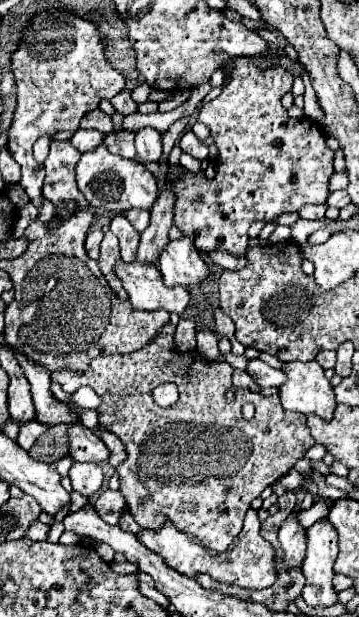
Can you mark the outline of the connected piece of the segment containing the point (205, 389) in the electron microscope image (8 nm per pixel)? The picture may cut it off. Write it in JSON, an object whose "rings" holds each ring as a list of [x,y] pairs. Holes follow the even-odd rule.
{"rings":[[[166,324],[166,330],[162,328],[162,332],[158,334],[158,338],[152,344],[148,344],[146,348],[142,348],[142,350],[136,350],[136,352],[126,354],[126,356],[118,356],[118,354],[114,354],[114,356],[100,356],[98,360],[92,360],[90,370],[86,370],[82,374],[78,374],[78,372],[52,372],[52,382],[58,382],[62,386],[62,390],[68,390],[68,392],[78,390],[80,386],[90,386],[102,398],[102,404],[98,408],[98,412],[100,412],[100,426],[106,428],[106,430],[110,430],[112,434],[116,434],[124,442],[124,446],[126,446],[126,460],[116,470],[120,474],[120,492],[126,498],[128,510],[134,516],[134,520],[140,524],[140,528],[156,528],[156,524],[160,524],[162,520],[170,520],[178,530],[184,530],[184,532],[196,536],[206,548],[212,548],[216,552],[224,552],[230,546],[230,542],[238,536],[238,532],[242,530],[244,514],[250,508],[250,502],[254,498],[258,498],[260,492],[266,486],[272,486],[284,474],[288,474],[288,470],[292,470],[294,464],[300,458],[304,458],[306,452],[316,444],[314,438],[310,436],[310,428],[306,426],[306,416],[298,416],[296,412],[286,412],[282,408],[282,404],[280,404],[280,396],[278,394],[264,396],[260,392],[250,392],[246,388],[234,388],[234,400],[226,400],[226,392],[232,388],[230,364],[226,364],[226,362],[210,364],[208,360],[200,358],[200,354],[178,354],[174,350],[174,326],[172,324]],[[162,382],[174,382],[178,386],[178,392],[180,392],[178,402],[174,406],[170,406],[170,408],[162,408],[162,406],[154,404],[154,400],[152,400],[152,390],[158,384],[162,384]],[[246,402],[252,402],[254,408],[256,408],[254,418],[250,418],[250,420],[244,420],[244,416],[242,416],[242,406]]]}

